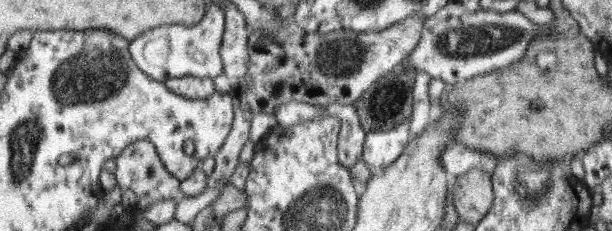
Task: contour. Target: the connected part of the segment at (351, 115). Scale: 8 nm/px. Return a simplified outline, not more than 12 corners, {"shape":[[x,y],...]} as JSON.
{"shape":[[352,105],[343,107],[338,163],[350,171],[362,160],[366,133]]}

